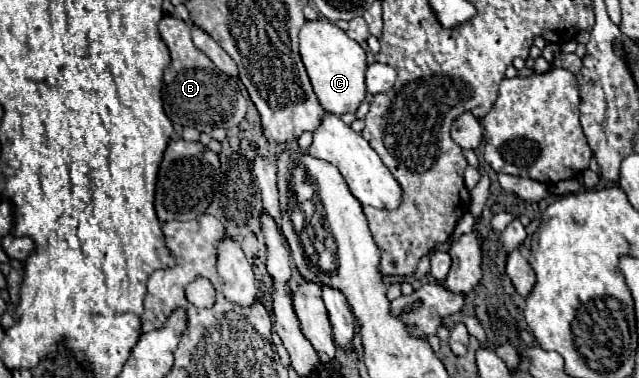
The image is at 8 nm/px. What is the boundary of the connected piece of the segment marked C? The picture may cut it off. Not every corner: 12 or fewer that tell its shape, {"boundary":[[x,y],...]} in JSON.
{"boundary":[[327,18],[301,26],[299,52],[323,110],[367,96],[365,50]]}

